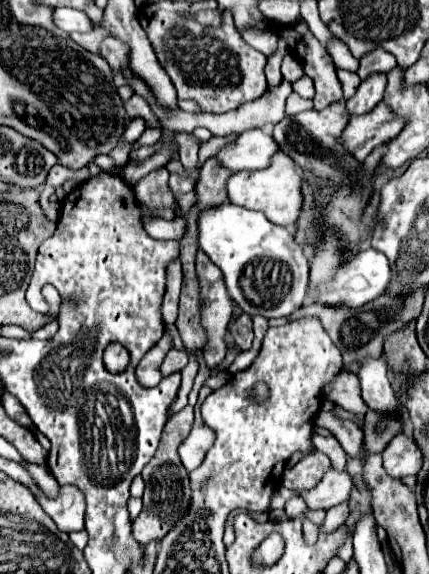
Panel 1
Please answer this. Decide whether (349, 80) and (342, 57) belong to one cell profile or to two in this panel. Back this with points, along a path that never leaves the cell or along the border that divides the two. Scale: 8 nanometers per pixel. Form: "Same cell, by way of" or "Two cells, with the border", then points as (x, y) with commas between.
Two cells, with the border (337, 68), (342, 68), (345, 70), (350, 70), (351, 72), (356, 72)

